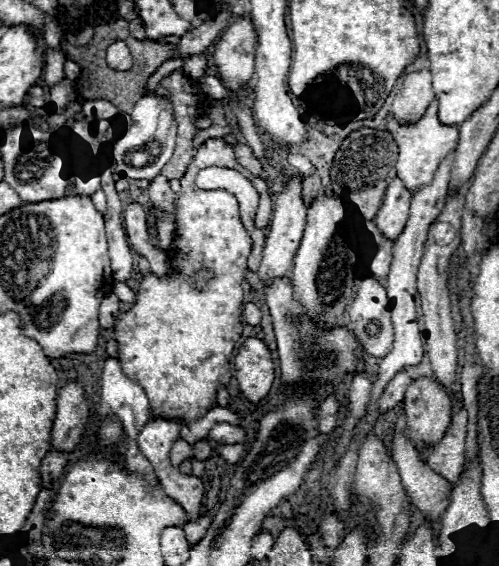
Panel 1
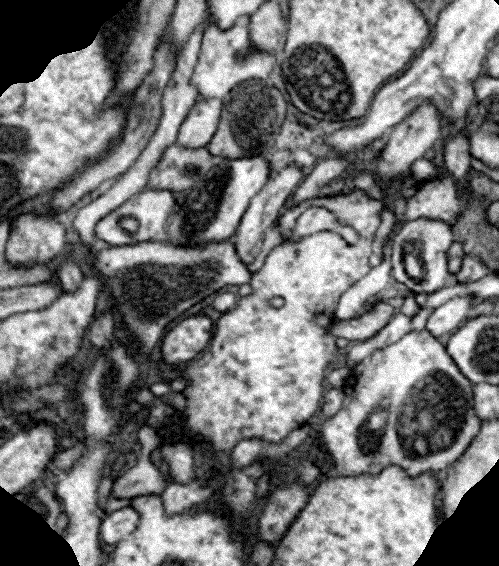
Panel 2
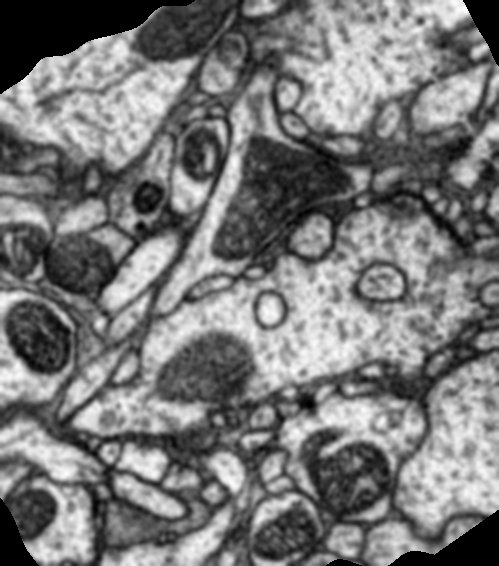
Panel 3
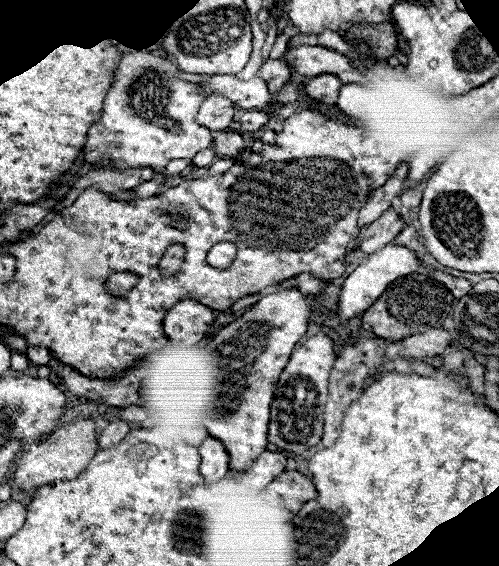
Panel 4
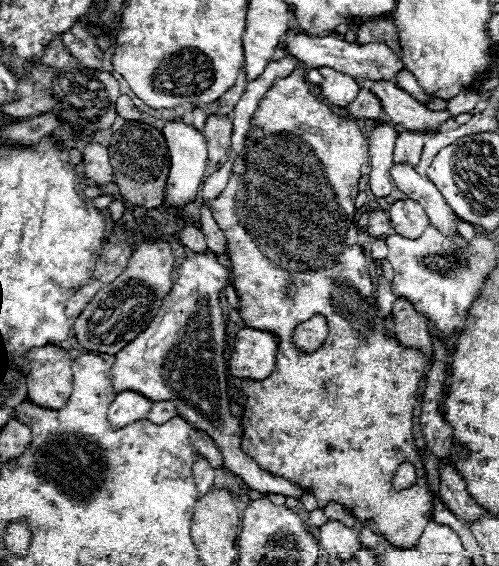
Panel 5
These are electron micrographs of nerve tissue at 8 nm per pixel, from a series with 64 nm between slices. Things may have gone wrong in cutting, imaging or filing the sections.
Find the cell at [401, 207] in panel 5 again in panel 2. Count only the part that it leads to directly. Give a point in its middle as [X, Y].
[449, 316]

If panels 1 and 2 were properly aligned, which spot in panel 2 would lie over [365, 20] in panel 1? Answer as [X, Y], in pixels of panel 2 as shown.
[349, 13]

